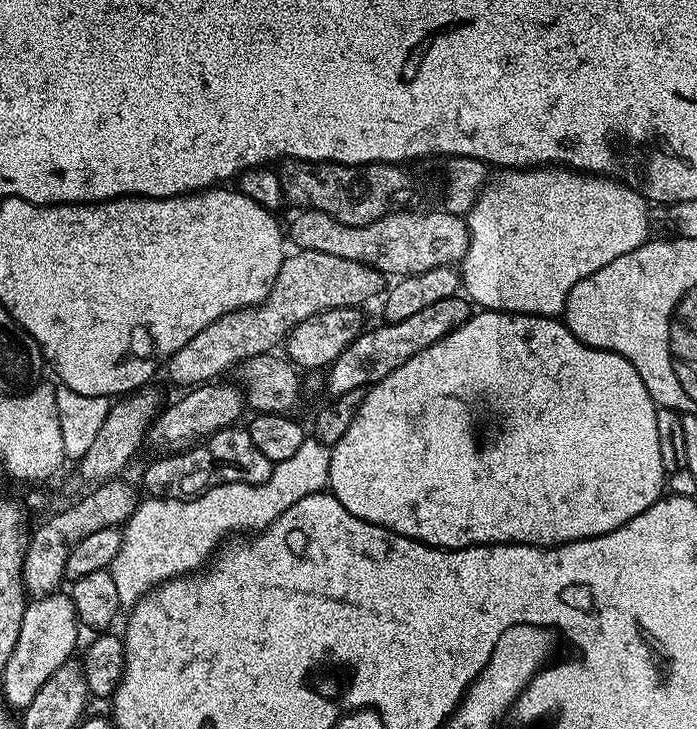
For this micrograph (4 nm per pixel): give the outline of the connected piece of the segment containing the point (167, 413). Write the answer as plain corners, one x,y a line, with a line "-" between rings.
209,382
189,387
185,391
188,393
181,400
174,401
169,408
167,405
152,421
152,427
146,433
147,443
191,446
201,438
211,436
213,432
233,427
239,421
236,419
239,418
240,411
245,411
246,397
235,383
234,385
220,383
224,382

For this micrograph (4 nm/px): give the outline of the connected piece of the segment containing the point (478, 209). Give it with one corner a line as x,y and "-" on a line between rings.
567,166
513,168
497,171
489,179
480,195
476,197
476,204
472,211
467,213
466,223
468,225
468,249
462,261
462,288
465,293
468,291
466,293
467,299
473,305
480,304
476,306
481,309
493,312
522,312
525,316
551,316
556,318
563,313
568,292
578,281
594,274
594,270
602,270
602,266
614,262
614,258
622,258
622,254
630,254
630,250
645,244
650,236
650,233
648,233
648,224
650,228
650,204
635,188
603,174
578,172

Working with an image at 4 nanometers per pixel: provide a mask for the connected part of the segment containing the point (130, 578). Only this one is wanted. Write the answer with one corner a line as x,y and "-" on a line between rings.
306,438
291,458
272,465
270,478
266,478
266,482
261,484
219,484
208,488
199,496
183,500
148,498
145,499
145,504
144,501
137,503
132,515
123,521
120,549
110,565
114,587
118,589
121,605
137,604
159,584
165,584
168,580
173,580
175,576
186,576
203,569
213,559
217,549
231,537
228,536
231,532
255,534
260,529
273,524
283,512
290,510
290,506
294,506
294,502
315,492
325,491
328,488
331,457
332,449
329,445
315,438

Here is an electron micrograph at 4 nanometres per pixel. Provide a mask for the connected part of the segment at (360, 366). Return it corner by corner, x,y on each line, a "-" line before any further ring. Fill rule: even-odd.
459,295
446,298
442,302
434,302
434,306
426,306
426,310
418,310
410,318
402,318
402,322
381,323
381,328
369,327
360,335
327,369
329,397
346,394
346,390
364,388
377,384
386,374
398,370
402,362
414,358
422,350
434,346
444,336
449,336
456,328
461,328
468,321
470,304

